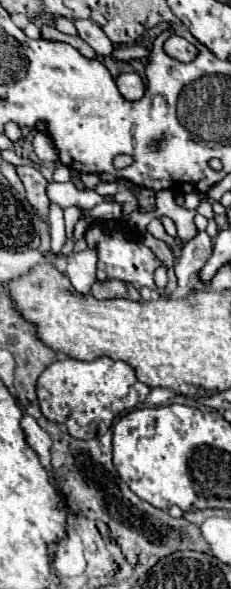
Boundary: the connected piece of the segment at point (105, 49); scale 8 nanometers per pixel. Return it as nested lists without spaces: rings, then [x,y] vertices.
[[[76,20],[74,24],[76,24],[76,28],[78,28],[78,36],[80,36],[84,42],[88,42],[98,56],[104,58],[104,56],[110,56],[110,54],[112,54],[114,44],[108,40],[108,36],[102,32],[100,26],[96,26],[96,24],[90,22],[90,20]]]

